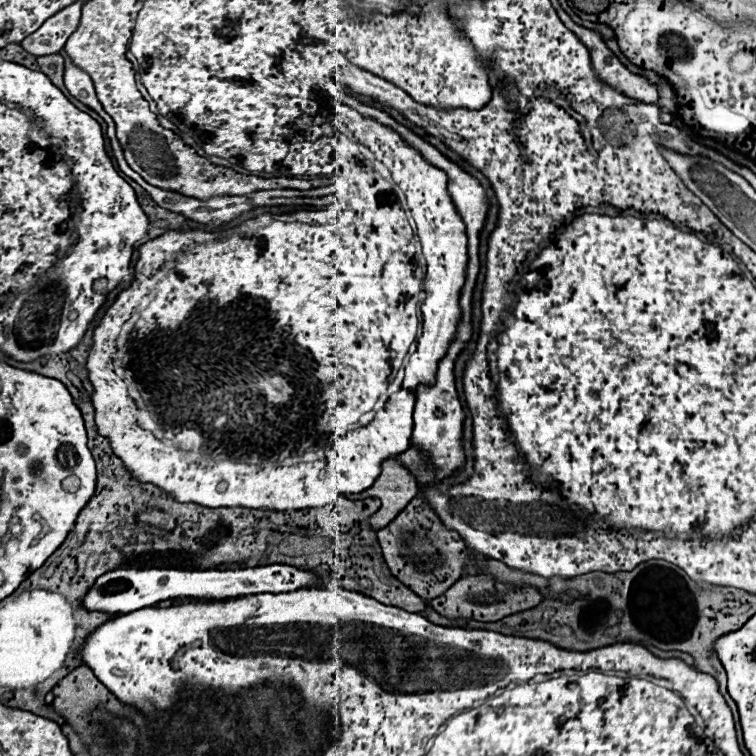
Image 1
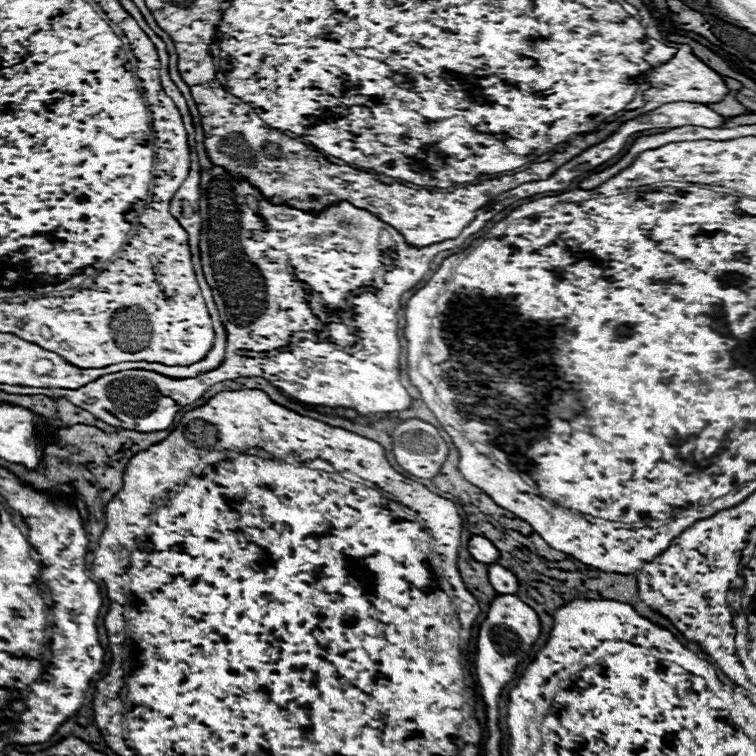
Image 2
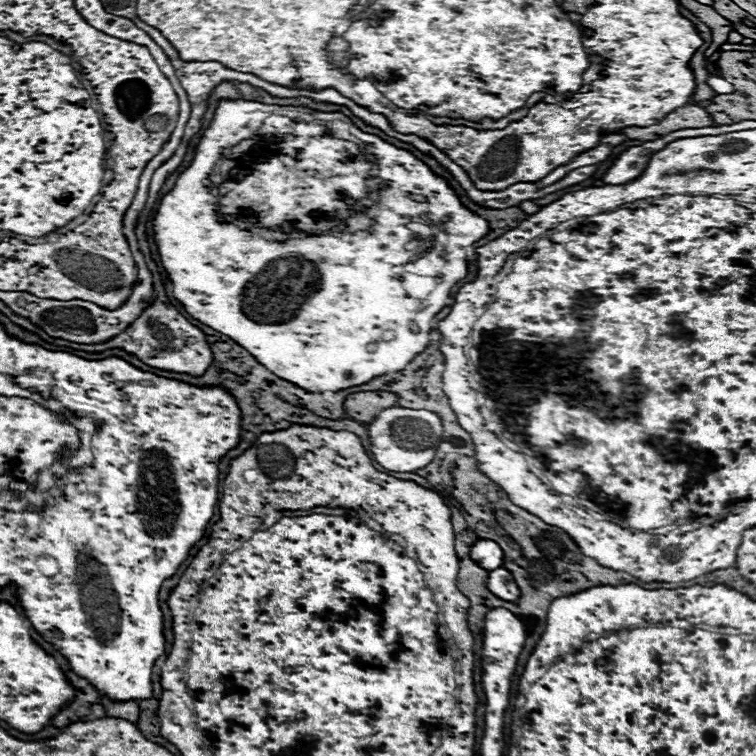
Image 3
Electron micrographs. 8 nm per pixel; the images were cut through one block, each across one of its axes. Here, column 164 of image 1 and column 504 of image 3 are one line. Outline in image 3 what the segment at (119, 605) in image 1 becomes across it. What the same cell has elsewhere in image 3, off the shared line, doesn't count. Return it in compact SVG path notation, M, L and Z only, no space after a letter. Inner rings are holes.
M496 568L490 572L488 588L490 592L494 592L494 596L508 600L508 602L516 602L520 598L520 588L506 568Z

